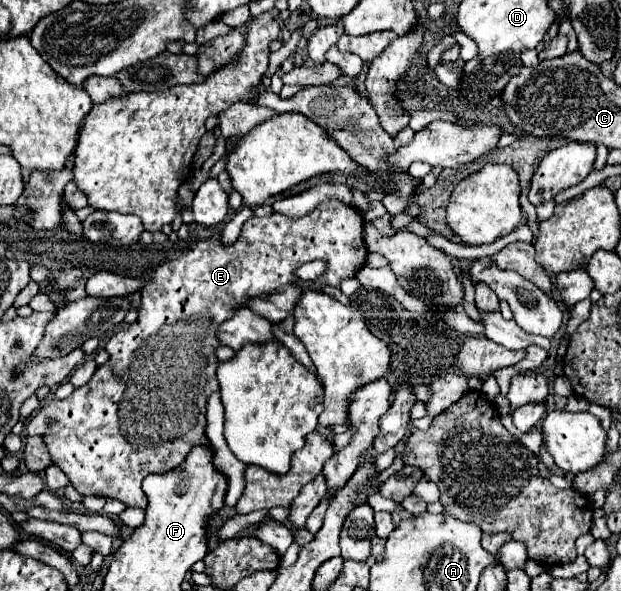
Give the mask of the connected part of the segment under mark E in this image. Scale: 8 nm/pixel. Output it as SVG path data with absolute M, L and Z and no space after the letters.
M326 201L300 219L290 219L280 213L262 219L252 217L244 223L242 235L234 245L224 247L220 243L220 235L216 235L208 241L200 241L192 251L180 255L178 259L162 263L154 269L142 291L138 319L106 343L106 351L110 353L108 363L98 367L92 379L70 397L48 401L28 421L28 435L40 435L44 439L52 463L64 471L78 493L112 497L122 501L126 507L146 509L146 495L140 489L142 479L150 473L160 475L172 471L186 459L186 453L194 445L204 445L208 441L206 401L214 391L218 391L218 359L214 349L220 345L216 339L220 323L230 319L232 313L246 303L246 299L268 295L288 283L298 283L294 271L302 263L316 259L328 263L328 271L314 281L314 287L336 287L344 277L354 277L366 263L362 233L364 221L360 211L340 201Z

